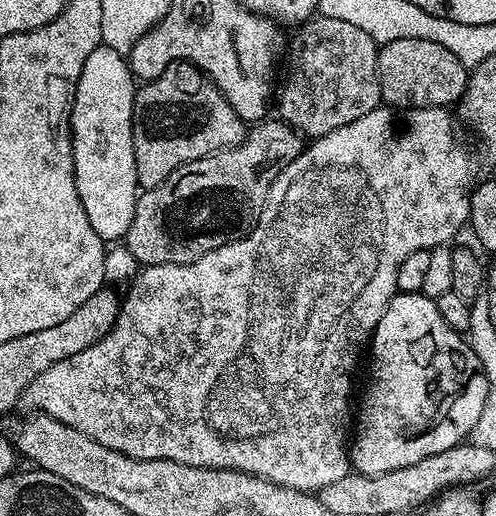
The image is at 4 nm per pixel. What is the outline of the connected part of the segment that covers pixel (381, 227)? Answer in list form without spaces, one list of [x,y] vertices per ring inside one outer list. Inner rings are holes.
[[[379,107],[375,111],[363,115],[363,119],[355,119],[355,123],[347,123],[347,127],[339,127],[325,137],[318,137],[312,143],[306,144],[302,148],[301,154],[275,179],[275,183],[265,200],[261,217],[257,220],[256,225],[250,229],[248,237],[240,237],[238,241],[232,241],[229,245],[219,247],[215,251],[207,251],[207,255],[203,255],[198,261],[192,261],[186,265],[163,263],[162,265],[144,266],[138,272],[137,276],[128,282],[127,288],[129,290],[126,291],[125,297],[123,293],[123,300],[120,302],[117,311],[117,321],[111,327],[109,334],[103,339],[99,339],[99,343],[95,343],[91,347],[79,351],[79,355],[71,355],[71,359],[59,359],[59,363],[47,367],[47,371],[40,373],[25,388],[23,394],[24,404],[29,404],[28,408],[30,410],[45,413],[48,417],[59,419],[59,423],[67,423],[67,427],[75,427],[75,431],[83,431],[83,435],[91,435],[91,439],[103,443],[103,447],[111,447],[111,451],[119,451],[123,455],[134,457],[135,459],[167,459],[168,461],[183,463],[184,465],[199,467],[200,469],[235,469],[239,473],[249,473],[253,477],[261,477],[265,481],[270,481],[272,485],[282,485],[287,489],[293,489],[296,493],[316,494],[323,487],[331,487],[331,483],[343,479],[351,471],[351,453],[347,448],[345,424],[348,421],[350,424],[351,421],[349,396],[353,393],[352,373],[357,369],[357,360],[361,357],[361,348],[364,345],[366,348],[370,344],[379,319],[383,319],[383,311],[389,305],[390,299],[398,292],[397,276],[399,275],[399,263],[403,263],[403,259],[407,259],[407,255],[411,255],[420,249],[430,250],[448,246],[450,244],[449,240],[461,228],[466,228],[469,220],[469,194],[475,185],[475,180],[473,181],[473,157],[469,154],[468,147],[459,138],[453,137],[453,117],[449,113],[452,112],[445,107],[407,109],[397,112],[394,112],[389,107]]]

